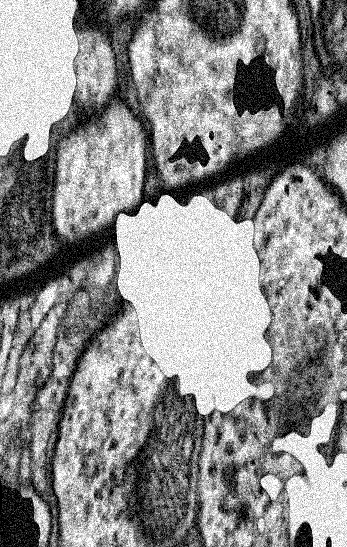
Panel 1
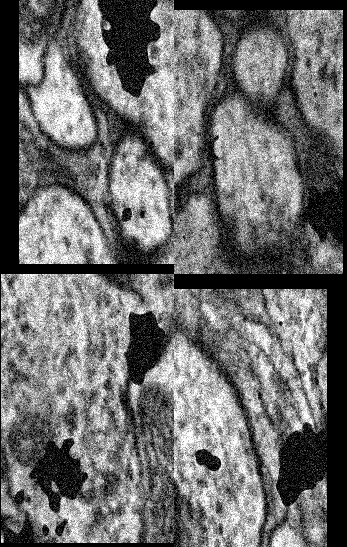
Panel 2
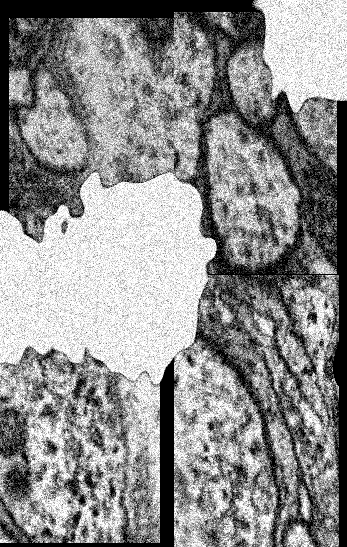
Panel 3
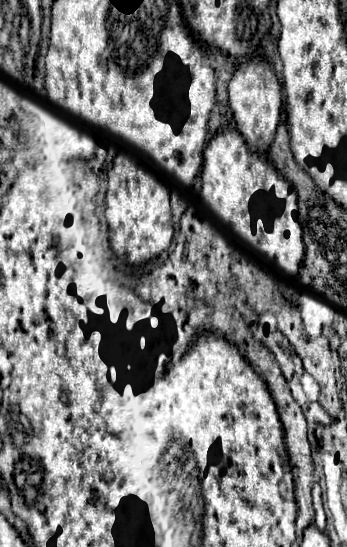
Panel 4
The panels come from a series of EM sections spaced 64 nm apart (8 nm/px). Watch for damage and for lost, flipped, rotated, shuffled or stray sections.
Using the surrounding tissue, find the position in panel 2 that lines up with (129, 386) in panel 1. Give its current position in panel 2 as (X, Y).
(188, 418)

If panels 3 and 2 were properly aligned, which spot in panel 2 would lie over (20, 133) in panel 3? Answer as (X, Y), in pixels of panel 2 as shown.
(32, 113)

